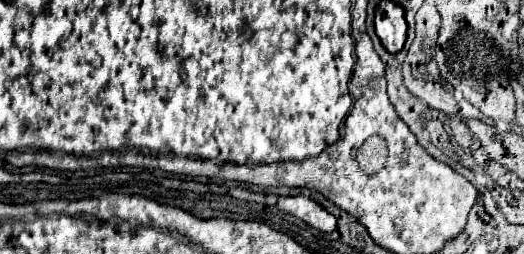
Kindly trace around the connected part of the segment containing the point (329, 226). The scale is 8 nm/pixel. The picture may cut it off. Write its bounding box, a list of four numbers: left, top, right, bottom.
[276,195,338,233]

